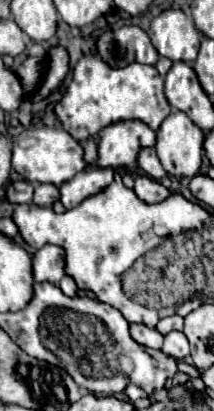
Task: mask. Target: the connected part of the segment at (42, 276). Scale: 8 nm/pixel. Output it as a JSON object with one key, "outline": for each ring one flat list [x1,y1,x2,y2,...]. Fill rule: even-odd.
{"outline":[[48,244,34,254,32,266,36,282,58,284,64,276,64,250,60,246]]}

